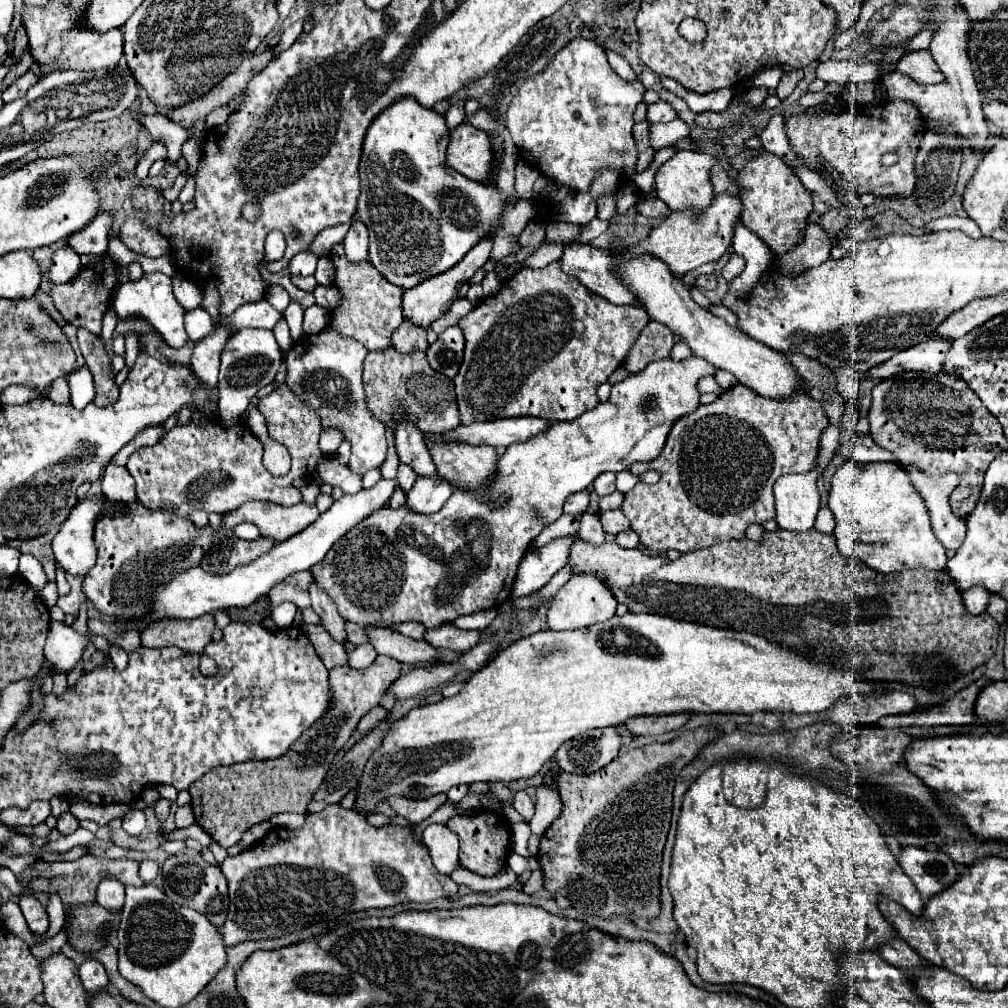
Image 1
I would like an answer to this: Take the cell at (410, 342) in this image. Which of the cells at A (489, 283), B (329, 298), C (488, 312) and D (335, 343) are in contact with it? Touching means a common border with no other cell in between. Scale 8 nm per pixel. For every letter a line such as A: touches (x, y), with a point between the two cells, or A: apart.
A: apart
B: apart
C: apart
D: apart

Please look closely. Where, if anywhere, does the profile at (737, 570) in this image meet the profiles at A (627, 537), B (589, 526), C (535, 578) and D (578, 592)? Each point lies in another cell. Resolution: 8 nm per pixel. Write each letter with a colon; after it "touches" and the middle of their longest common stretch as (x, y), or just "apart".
A: touches (624, 547)
B: touches (590, 541)
C: touches (568, 551)
D: touches (603, 581)

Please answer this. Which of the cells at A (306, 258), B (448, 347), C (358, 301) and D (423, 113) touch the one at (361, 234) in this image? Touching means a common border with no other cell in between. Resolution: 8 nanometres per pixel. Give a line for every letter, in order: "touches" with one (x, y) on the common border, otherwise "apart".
A: apart
B: apart
C: touches (347, 258)
D: touches (367, 231)

